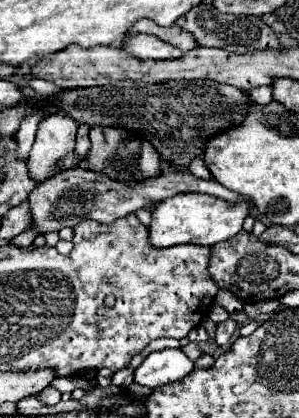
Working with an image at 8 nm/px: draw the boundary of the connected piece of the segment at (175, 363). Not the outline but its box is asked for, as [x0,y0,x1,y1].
[134,349,194,389]

